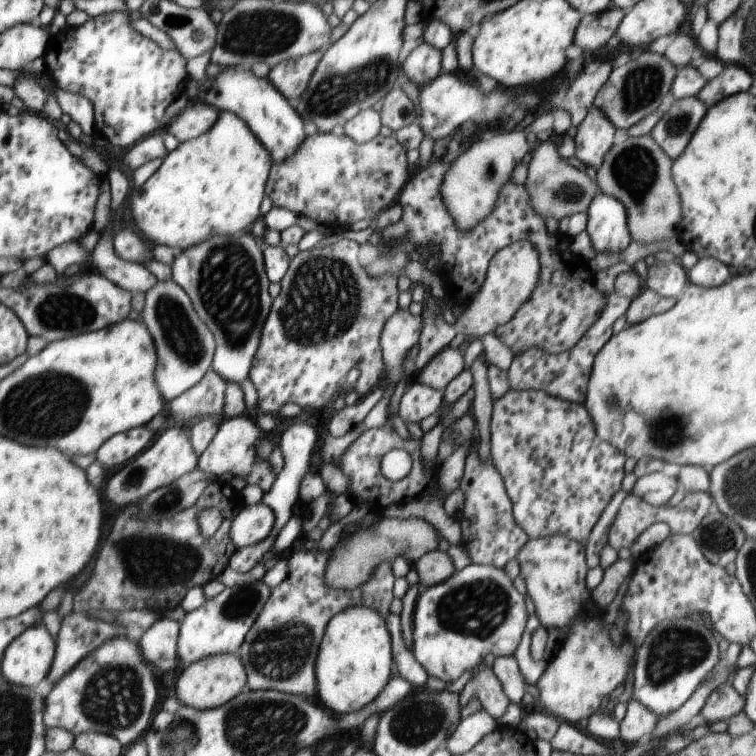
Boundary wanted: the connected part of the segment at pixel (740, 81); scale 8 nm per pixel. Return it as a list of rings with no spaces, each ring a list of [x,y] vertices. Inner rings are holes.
[[[724,65],[721,74],[706,80],[705,86],[697,92],[696,96],[708,108],[731,94],[747,92],[749,84],[751,84],[751,78],[746,70],[739,66]]]

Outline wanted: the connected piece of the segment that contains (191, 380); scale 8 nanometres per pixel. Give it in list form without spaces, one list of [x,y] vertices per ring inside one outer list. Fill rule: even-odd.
[[[174,280],[158,281],[147,294],[147,306],[143,312],[145,324],[156,339],[160,364],[157,365],[156,380],[161,394],[168,403],[197,386],[208,370],[212,368],[217,352],[213,331],[201,320],[193,308],[188,291]]]

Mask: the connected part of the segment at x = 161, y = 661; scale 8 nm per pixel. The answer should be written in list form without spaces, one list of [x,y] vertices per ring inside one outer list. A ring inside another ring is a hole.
[[[162,616],[149,630],[144,631],[141,640],[141,650],[145,652],[145,658],[157,666],[159,672],[169,672],[175,668],[177,659],[179,660],[179,637],[181,624],[177,620]]]

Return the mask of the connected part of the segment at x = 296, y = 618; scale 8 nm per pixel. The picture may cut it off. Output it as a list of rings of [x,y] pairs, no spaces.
[[[299,550],[288,554],[287,576],[271,588],[264,609],[259,612],[239,646],[238,657],[251,690],[281,690],[285,694],[297,694],[305,698],[313,696],[319,642],[329,619],[353,606],[372,607],[381,614],[387,612],[395,596],[392,593],[395,578],[390,564],[381,562],[365,584],[350,591],[336,591],[323,582],[329,557],[331,555],[328,552],[319,553],[316,550]]]

